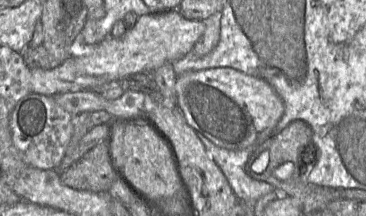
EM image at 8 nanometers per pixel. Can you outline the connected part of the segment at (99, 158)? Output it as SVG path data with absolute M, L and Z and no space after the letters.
M108 139L87 151L80 159L60 172L61 181L71 188L90 192L108 192L113 182L120 179L124 183L125 176L113 164L110 156Z

